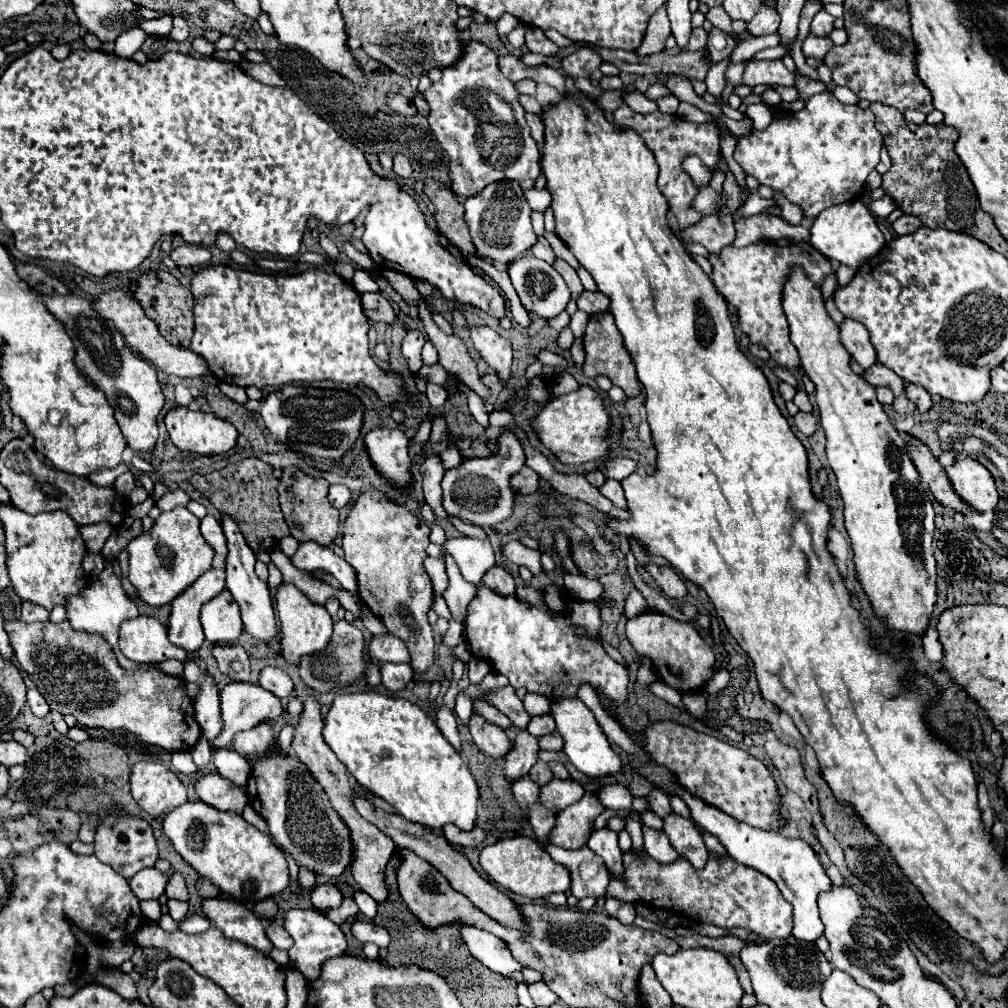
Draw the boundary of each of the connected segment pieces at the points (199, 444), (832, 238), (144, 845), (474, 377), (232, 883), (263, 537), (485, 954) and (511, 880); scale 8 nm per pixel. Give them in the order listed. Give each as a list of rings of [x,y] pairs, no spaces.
[[[173,406],[165,414],[165,426],[171,442],[179,450],[195,454],[227,452],[237,442],[237,430],[233,424],[211,412],[191,410],[187,406]]]
[[[859,200],[825,208],[813,220],[813,226],[809,232],[811,232],[809,242],[815,250],[819,250],[825,258],[839,262],[839,264],[845,264],[845,266],[851,266],[851,268],[859,268],[859,264],[873,258],[885,244],[883,232],[879,230],[873,214]]]
[[[101,814],[103,824],[99,826],[97,834],[95,834],[95,856],[109,864],[117,874],[131,878],[135,876],[141,868],[153,866],[157,860],[157,844],[153,838],[153,830],[151,824],[145,822],[139,816],[103,816]]]
[[[419,300],[417,302],[417,314],[419,314],[419,320],[425,328],[425,334],[427,338],[433,342],[433,346],[437,348],[439,352],[439,364],[455,374],[465,386],[469,386],[475,394],[479,394],[483,400],[489,400],[491,396],[491,390],[481,382],[481,376],[479,376],[479,370],[477,370],[477,364],[475,360],[469,356],[465,344],[453,336],[453,334],[445,334],[443,330],[439,330],[439,326],[433,322],[431,318],[431,312],[425,304],[425,300]]]
[[[199,800],[185,802],[165,816],[163,830],[175,850],[225,896],[233,896],[239,902],[257,902],[289,886],[289,868],[283,852],[239,814],[215,810]]]
[[[251,456],[235,464],[227,464],[221,470],[209,472],[209,474],[193,474],[191,486],[199,490],[221,514],[229,514],[239,524],[249,548],[259,554],[261,550],[273,550],[277,548],[279,540],[289,534],[287,522],[283,520],[283,512],[277,500],[277,484],[279,480],[273,474],[273,468]]]
[[[463,928],[461,936],[463,936],[465,944],[469,946],[469,952],[479,962],[483,962],[487,968],[491,968],[493,972],[509,976],[511,972],[525,968],[523,964],[519,964],[513,958],[507,944],[503,940],[499,940],[495,934],[479,930],[479,928]]]
[[[527,836],[505,838],[505,840],[499,840],[497,844],[485,846],[481,850],[479,862],[493,882],[527,898],[545,898],[553,892],[565,892],[569,890],[569,884],[571,884],[567,868],[563,868],[563,864],[553,862],[551,856],[545,852],[545,848],[541,848],[541,844]]]

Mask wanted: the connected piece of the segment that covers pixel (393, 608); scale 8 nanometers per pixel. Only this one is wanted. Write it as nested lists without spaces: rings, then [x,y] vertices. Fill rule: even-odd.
[[[379,490],[363,492],[351,506],[343,524],[343,552],[345,560],[355,568],[359,598],[383,620],[389,634],[405,642],[415,672],[425,672],[435,662],[433,630],[427,620],[435,594],[423,566],[429,532],[429,526],[421,518],[389,500]]]

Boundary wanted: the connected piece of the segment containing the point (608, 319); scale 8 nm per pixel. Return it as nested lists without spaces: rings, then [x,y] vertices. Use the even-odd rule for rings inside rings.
[[[609,312],[593,314],[589,318],[589,324],[587,324],[587,330],[585,330],[585,336],[583,336],[583,346],[585,346],[585,352],[587,352],[587,360],[585,360],[585,366],[583,366],[585,376],[589,376],[589,378],[607,376],[615,386],[619,386],[627,394],[627,398],[639,396],[641,388],[639,388],[635,364],[633,364],[629,352],[625,350],[621,334],[619,334],[619,330],[613,322],[613,316]]]

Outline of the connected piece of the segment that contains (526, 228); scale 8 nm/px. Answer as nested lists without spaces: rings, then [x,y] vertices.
[[[503,180],[489,184],[481,194],[465,200],[465,222],[469,226],[475,248],[491,248],[491,260],[509,264],[537,244],[537,234],[531,226],[531,208],[517,182]]]

